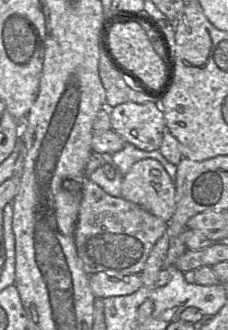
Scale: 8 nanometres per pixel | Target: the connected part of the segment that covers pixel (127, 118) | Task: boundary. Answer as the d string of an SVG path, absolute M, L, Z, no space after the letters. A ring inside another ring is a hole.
M126 102L108 109L111 129L126 143L148 152L159 149L166 131L159 102Z

